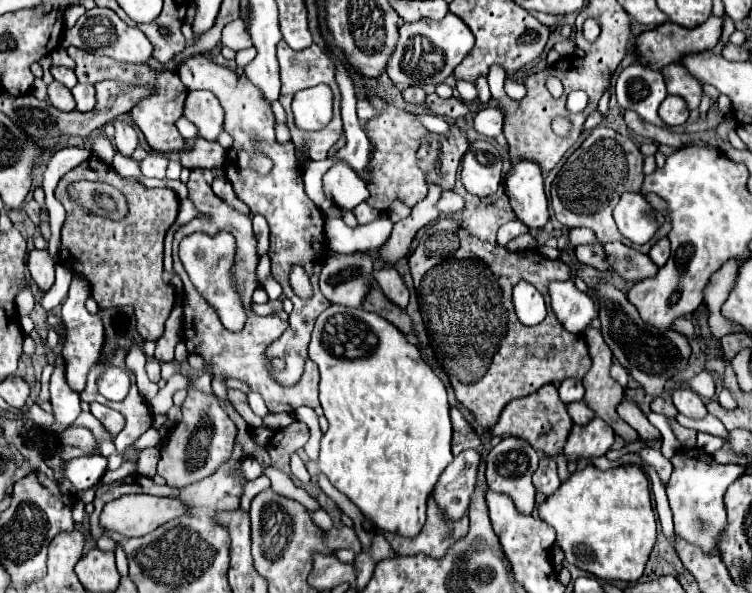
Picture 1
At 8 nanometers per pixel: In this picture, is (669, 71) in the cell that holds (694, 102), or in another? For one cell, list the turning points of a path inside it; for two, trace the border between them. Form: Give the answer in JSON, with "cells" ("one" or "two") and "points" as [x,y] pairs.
{"cells":"one","points":[[680,87]]}

